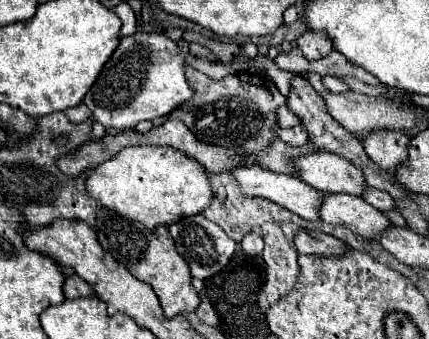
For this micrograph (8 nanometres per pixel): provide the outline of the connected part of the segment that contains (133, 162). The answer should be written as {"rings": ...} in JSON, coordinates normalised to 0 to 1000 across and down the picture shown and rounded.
{"rings":[[[317,428],[284,440],[284,451],[256,475],[210,499],[210,534],[200,540],[210,581],[219,581],[233,605],[247,605],[284,640],[336,658],[345,676],[396,664],[401,652],[438,634],[462,634],[499,581],[490,522],[457,469],[420,451],[415,440],[368,428]]]}

